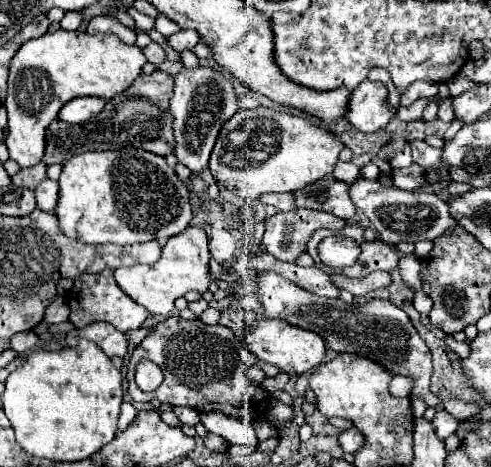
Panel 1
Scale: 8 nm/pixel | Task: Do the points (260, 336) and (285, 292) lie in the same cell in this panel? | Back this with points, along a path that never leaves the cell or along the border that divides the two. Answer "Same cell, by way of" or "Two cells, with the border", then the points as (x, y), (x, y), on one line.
Two cells, with the border (260, 317), (263, 319), (279, 318), (284, 322), (288, 322), (288, 324), (317, 332), (322, 335), (322, 338), (325, 338), (325, 343), (329, 350)

